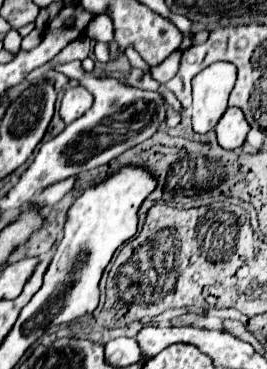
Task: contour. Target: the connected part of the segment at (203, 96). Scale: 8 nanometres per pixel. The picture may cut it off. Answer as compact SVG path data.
M214 62L192 80L194 102L190 106L192 128L198 134L212 130L228 106L228 96L236 82L236 66L232 62Z

